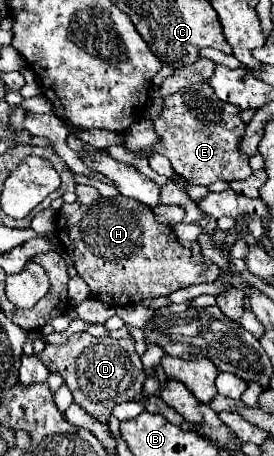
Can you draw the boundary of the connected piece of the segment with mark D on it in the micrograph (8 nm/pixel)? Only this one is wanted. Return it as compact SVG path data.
M73 333L63 345L47 343L45 349L37 353L37 357L51 373L59 373L63 377L63 383L73 393L73 403L85 409L99 423L107 425L111 409L125 401L141 401L145 405L145 411L159 413L175 425L183 423L183 417L179 417L179 413L173 407L169 407L161 397L157 395L143 397L145 373L139 355L135 351L133 339L113 339L113 337L93 337L89 333Z

